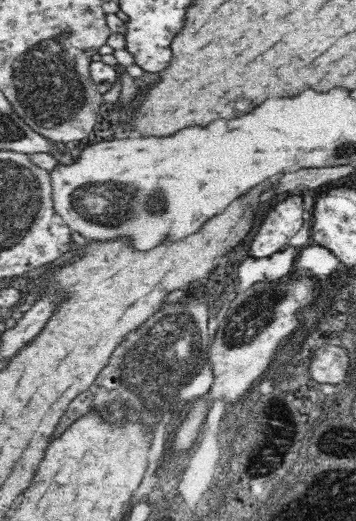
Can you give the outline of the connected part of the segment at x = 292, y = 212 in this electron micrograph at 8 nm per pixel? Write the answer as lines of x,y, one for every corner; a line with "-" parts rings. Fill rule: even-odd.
288,196
266,215
257,235
249,244
248,255
263,259
275,251
281,251
301,229
303,221
300,197

